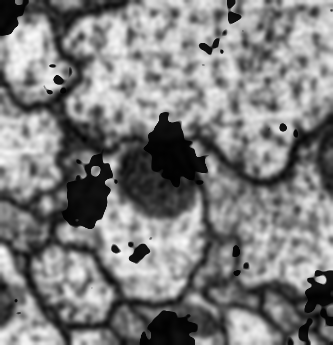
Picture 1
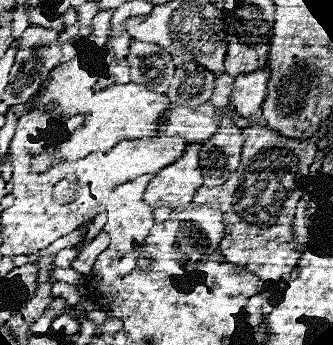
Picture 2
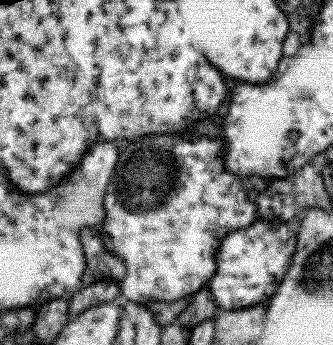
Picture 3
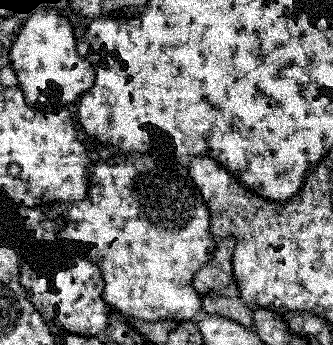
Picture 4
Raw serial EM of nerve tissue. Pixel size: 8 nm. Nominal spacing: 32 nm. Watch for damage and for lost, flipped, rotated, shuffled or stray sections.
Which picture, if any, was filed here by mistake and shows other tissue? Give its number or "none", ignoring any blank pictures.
2

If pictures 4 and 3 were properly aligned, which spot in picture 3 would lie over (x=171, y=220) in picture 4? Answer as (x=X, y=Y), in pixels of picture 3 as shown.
(x=141, y=201)

